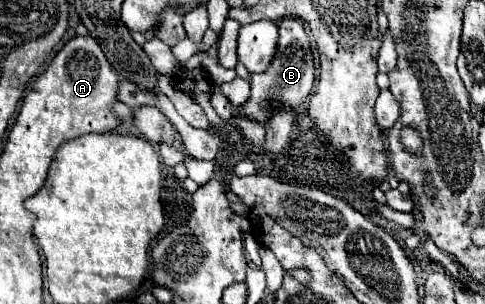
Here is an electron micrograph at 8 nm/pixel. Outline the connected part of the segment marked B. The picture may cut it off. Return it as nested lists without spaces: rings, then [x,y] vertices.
[[[282,19],[280,21],[280,41],[278,41],[278,51],[274,61],[270,63],[266,73],[260,75],[252,75],[252,97],[246,105],[234,109],[236,115],[246,115],[248,119],[254,119],[258,123],[266,123],[266,119],[270,119],[270,111],[272,105],[276,103],[284,103],[290,107],[298,107],[312,91],[312,83],[314,83],[314,63],[312,63],[312,49],[310,49],[310,41],[308,35],[302,27],[302,21],[298,19]]]

